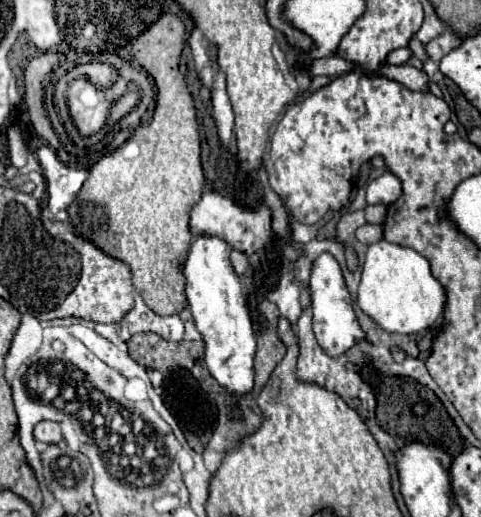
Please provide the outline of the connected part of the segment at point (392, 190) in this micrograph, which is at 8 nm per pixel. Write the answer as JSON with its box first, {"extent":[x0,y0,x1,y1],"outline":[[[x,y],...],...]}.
{"extent":[367,171,403,205],"outline":[[[385,171],[383,175],[379,175],[367,185],[367,205],[395,203],[401,197],[401,193],[403,193],[403,187],[401,187],[399,177]]]}

